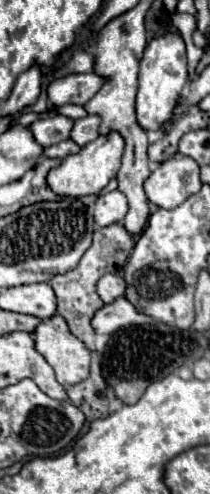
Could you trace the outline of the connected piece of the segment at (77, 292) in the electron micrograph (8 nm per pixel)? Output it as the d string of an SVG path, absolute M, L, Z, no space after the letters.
M114 223L114 225L108 225L108 227L102 227L102 229L96 229L94 231L94 241L90 245L90 249L82 255L80 263L64 273L64 275L54 275L48 283L50 287L54 289L54 295L58 299L58 305L56 305L56 313L62 315L70 327L70 331L80 339L84 341L84 345L88 349L94 349L94 329L90 325L90 319L94 317L96 309L100 309L104 303L102 299L98 297L96 293L96 281L106 275L106 273L120 273L132 247L134 247L134 237L130 237L130 233L124 229L122 223Z

